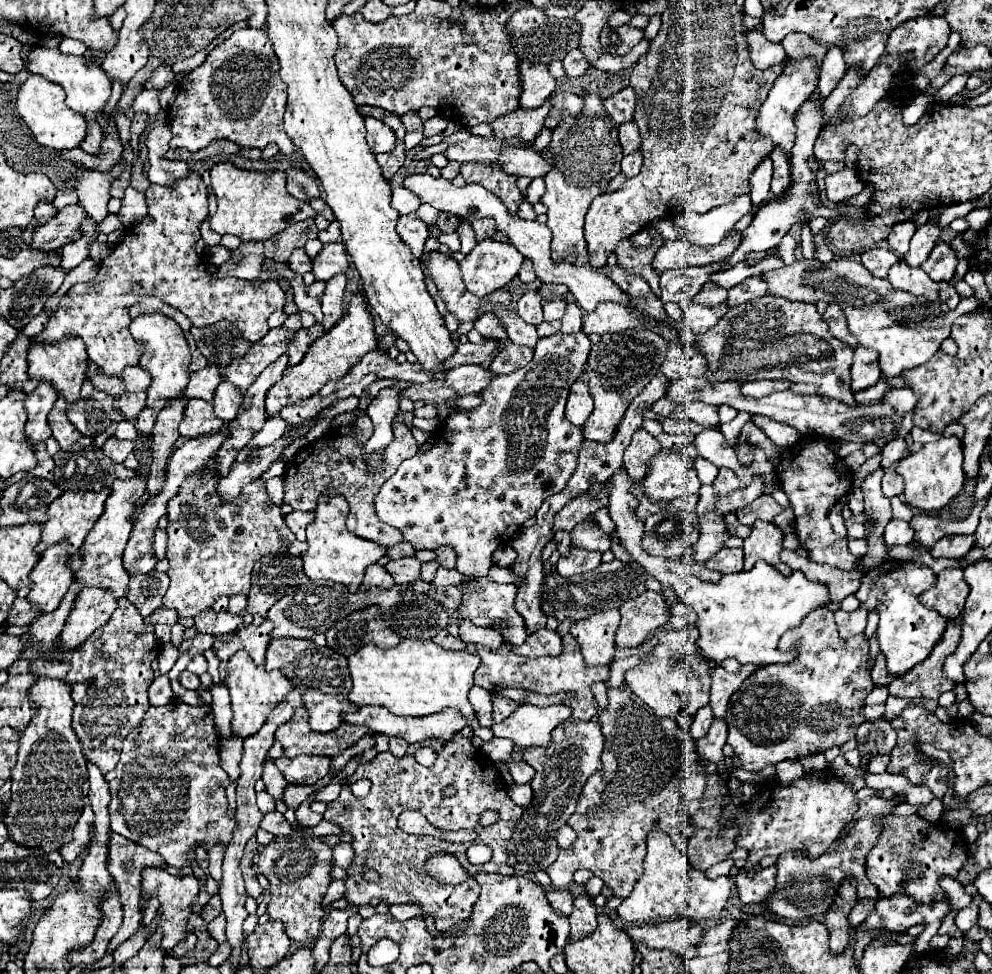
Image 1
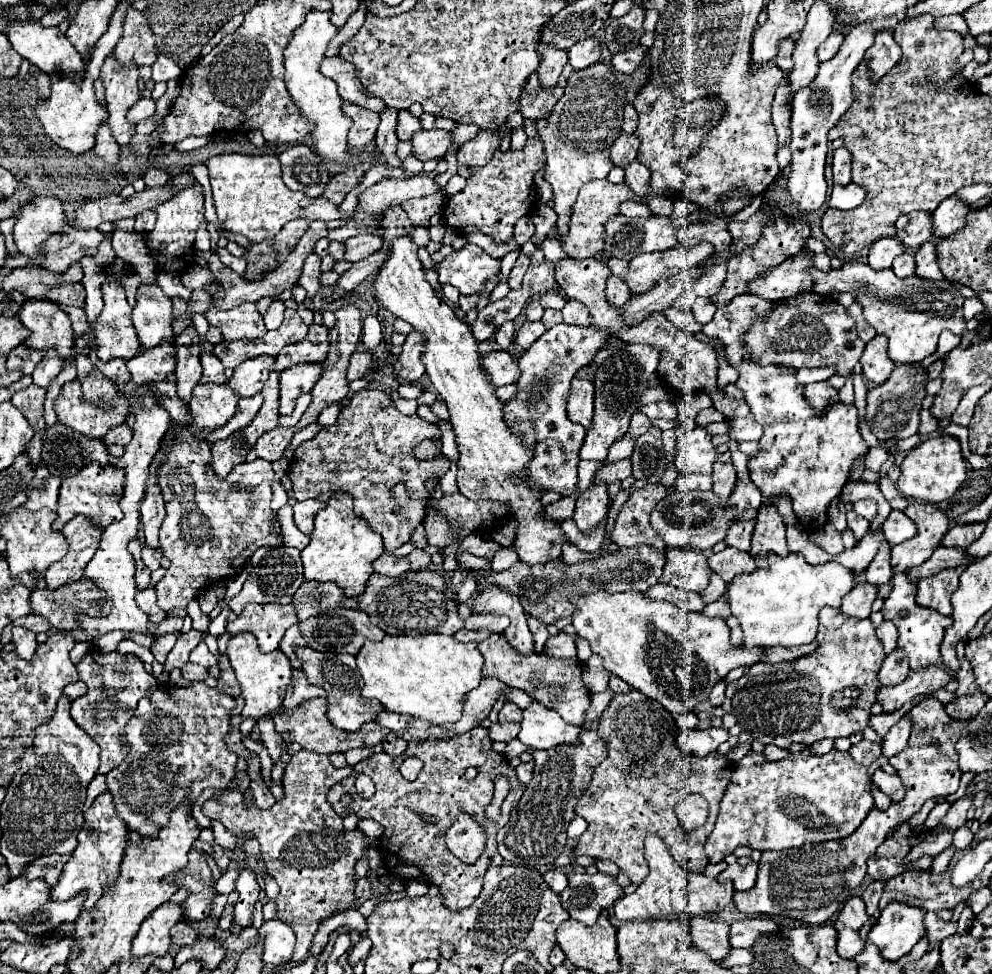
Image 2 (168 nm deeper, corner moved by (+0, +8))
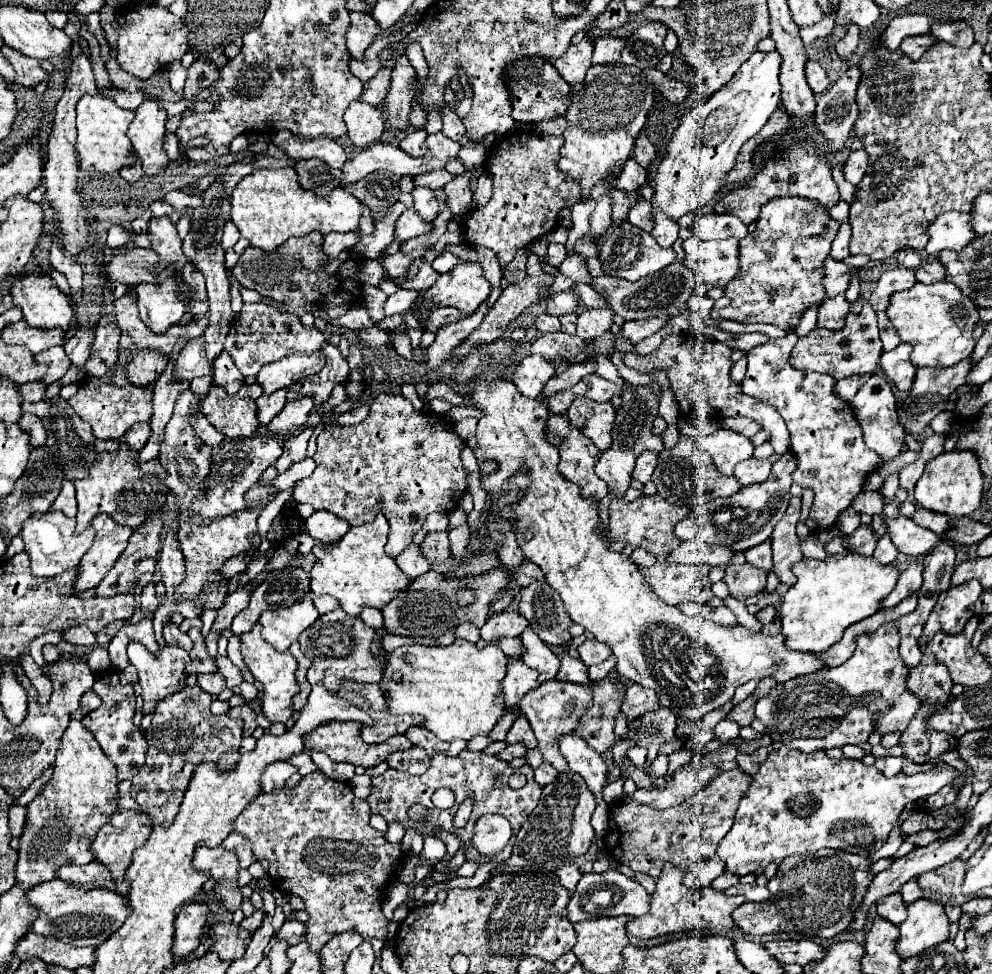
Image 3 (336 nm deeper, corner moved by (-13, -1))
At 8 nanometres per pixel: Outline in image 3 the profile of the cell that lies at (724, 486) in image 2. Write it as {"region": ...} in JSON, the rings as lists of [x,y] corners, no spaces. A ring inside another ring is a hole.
{"region":[[[776,453],[772,457],[768,457],[768,459],[754,459],[754,457],[750,457],[750,459],[746,459],[744,463],[740,463],[736,467],[736,473],[734,475],[742,483],[742,487],[752,485],[752,483],[760,483],[760,481],[768,479],[770,469],[772,469],[772,465],[778,459],[780,459],[780,455],[776,455]]]}

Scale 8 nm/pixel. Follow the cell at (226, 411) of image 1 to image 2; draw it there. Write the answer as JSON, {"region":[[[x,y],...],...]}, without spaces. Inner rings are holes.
{"region":[[[271,356],[251,358],[235,368],[235,372],[227,384],[241,398],[255,396],[263,388],[269,372],[273,370],[273,362],[275,362],[275,358],[271,358]]]}

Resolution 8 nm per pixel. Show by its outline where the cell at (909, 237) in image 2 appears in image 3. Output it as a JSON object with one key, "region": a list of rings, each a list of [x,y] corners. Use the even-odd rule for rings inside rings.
{"region":[[[944,213],[928,227],[928,235],[930,241],[926,245],[926,253],[932,257],[936,257],[944,249],[962,251],[976,237],[976,233],[972,231],[972,213]]]}

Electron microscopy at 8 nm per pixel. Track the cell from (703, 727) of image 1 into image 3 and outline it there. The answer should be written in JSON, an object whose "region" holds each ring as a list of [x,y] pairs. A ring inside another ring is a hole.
{"region":[[[748,681],[746,685],[740,685],[738,689],[736,689],[736,693],[734,693],[734,697],[732,697],[732,701],[734,701],[734,705],[738,705],[740,701],[744,701],[754,689],[756,689],[758,685],[757,681]]]}

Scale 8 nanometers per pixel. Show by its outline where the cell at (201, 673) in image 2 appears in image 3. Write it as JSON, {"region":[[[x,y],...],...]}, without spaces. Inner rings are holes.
{"region":[[[208,673],[208,675],[200,675],[198,677],[198,685],[210,693],[210,695],[218,695],[220,691],[226,689],[226,683],[224,683],[224,677],[220,673]]]}

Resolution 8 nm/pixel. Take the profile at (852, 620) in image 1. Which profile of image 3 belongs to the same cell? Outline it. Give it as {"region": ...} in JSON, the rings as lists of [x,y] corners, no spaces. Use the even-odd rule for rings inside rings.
{"region":[[[912,563],[912,565],[900,575],[894,591],[882,601],[882,609],[896,607],[902,599],[906,599],[906,597],[910,597],[912,593],[920,591],[920,587],[922,587],[922,573],[924,573],[924,565]]]}

